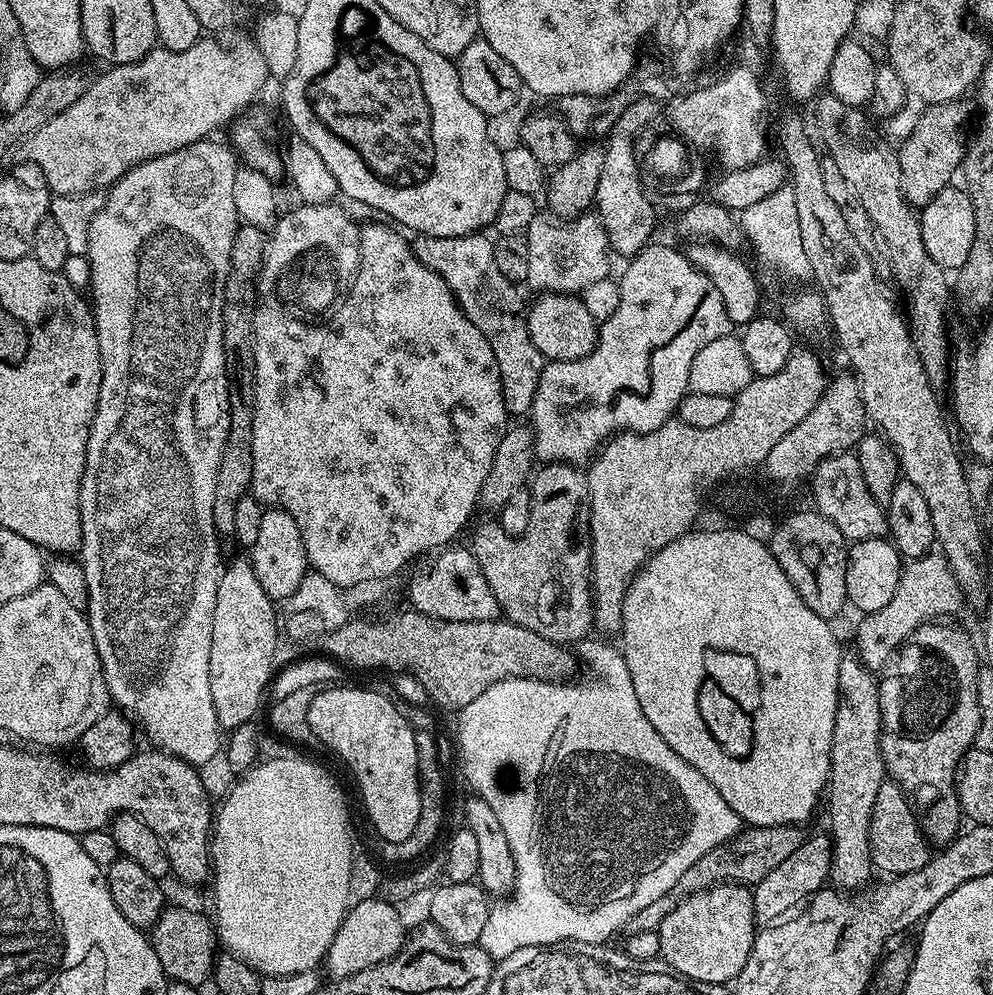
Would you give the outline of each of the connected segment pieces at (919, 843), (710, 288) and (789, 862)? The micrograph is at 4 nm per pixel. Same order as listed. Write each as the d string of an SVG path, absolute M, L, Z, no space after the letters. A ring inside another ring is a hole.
M886 782L878 790L874 814L870 818L870 854L873 865L879 871L881 868L888 872L889 877L905 876L914 870L922 870L934 855L908 793L895 782Z
M649 243L631 257L628 269L618 276L618 310L599 325L594 350L581 360L545 363L530 413L532 450L537 461L584 466L600 451L604 441L617 432L658 430L658 426L673 419L680 399L688 392L690 362L694 362L698 350L733 331L718 286L692 265L681 249L679 252L656 243Z
M809 835L786 858L786 862L774 866L762 882L758 882L752 888L752 901L754 902L754 914L757 925L771 926L787 917L793 910L799 909L815 892L829 883L832 874L832 841L827 835Z

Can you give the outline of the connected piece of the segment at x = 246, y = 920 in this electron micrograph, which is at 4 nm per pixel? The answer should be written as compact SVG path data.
M280 756L277 760L265 759L263 762L257 763L256 767L249 768L247 772L239 777L240 780L228 792L228 797L224 800L224 805L219 805L218 811L214 816L214 827L210 833L210 885L212 884L212 904L216 907L216 916L214 915L214 927L219 940L229 953L232 953L241 959L242 962L248 963L256 973L264 976L293 976L294 974L302 974L303 972L313 971L317 966L316 963L323 961L328 955L328 947L330 942L334 942L334 934L338 934L338 926L344 921L340 917L340 911L344 906L345 893L348 887L348 860L349 860L349 837L354 833L354 828L348 825L348 804L344 801L344 792L340 789L340 784L323 768L320 764L315 764L312 760L303 760L300 756Z

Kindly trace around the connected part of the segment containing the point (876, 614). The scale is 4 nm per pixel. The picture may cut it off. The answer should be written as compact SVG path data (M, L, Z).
M933 550L927 556L908 560L900 569L900 581L898 590L894 590L894 598L890 598L890 602L886 602L882 610L874 610L859 617L855 655L860 657L866 667L873 670L880 670L880 667L883 669L897 655L904 641L909 640L923 624L937 618L952 618L965 604L964 592L958 586L952 567L943 554Z

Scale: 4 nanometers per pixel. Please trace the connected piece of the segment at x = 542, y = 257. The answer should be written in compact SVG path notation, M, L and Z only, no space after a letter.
M538 214L530 222L526 239L530 250L526 284L533 288L533 293L583 294L590 282L609 279L608 267L613 257L610 255L606 230L600 224L600 217L595 214L585 214L574 220Z

